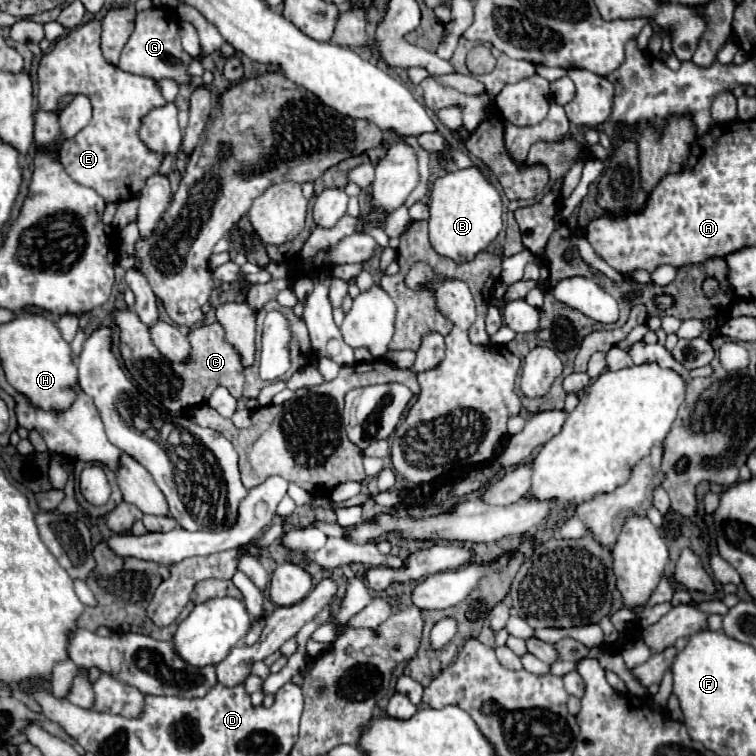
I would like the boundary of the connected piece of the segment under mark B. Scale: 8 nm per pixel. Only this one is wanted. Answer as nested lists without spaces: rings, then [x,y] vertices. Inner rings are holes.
[[[456,169],[448,171],[444,177],[436,179],[432,191],[430,191],[430,245],[434,251],[448,259],[458,259],[456,263],[466,263],[474,259],[480,251],[484,251],[502,231],[502,199],[500,193],[484,179],[484,175],[476,169]]]

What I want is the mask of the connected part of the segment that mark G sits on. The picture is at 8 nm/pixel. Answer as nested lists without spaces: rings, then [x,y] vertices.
[[[152,7],[148,11],[142,11],[136,15],[136,25],[134,25],[134,33],[130,35],[128,43],[122,49],[120,55],[120,63],[118,67],[122,71],[134,73],[134,75],[142,75],[142,77],[150,77],[154,81],[160,79],[172,79],[178,85],[190,83],[190,73],[188,73],[188,65],[192,61],[192,57],[182,49],[180,45],[180,21],[176,11],[172,9],[162,9],[162,7]]]

